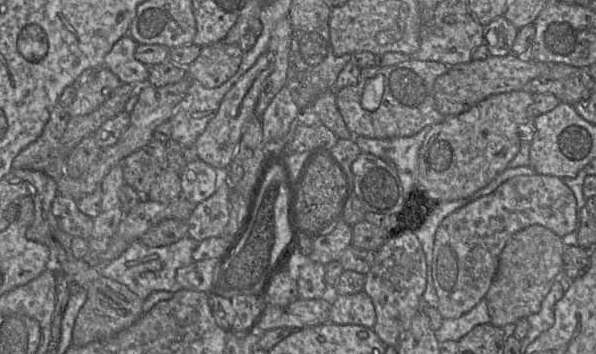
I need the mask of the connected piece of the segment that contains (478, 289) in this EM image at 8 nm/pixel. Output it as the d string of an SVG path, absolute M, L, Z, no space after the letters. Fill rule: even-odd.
M520 175L499 185L492 193L480 197L447 216L435 234L433 282L438 296L438 311L445 319L457 319L475 307L488 292L498 270L503 248L514 234L531 225L543 225L560 238L570 234L576 224L577 201L572 190L556 176Z

